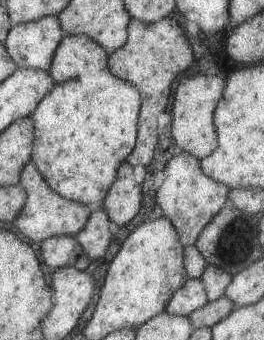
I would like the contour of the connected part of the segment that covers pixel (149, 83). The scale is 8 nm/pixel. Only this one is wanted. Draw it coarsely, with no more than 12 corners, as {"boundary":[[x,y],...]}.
{"boundary":[[170,16],[130,18],[111,73],[140,93],[126,162],[151,163],[171,81],[194,62]]}

